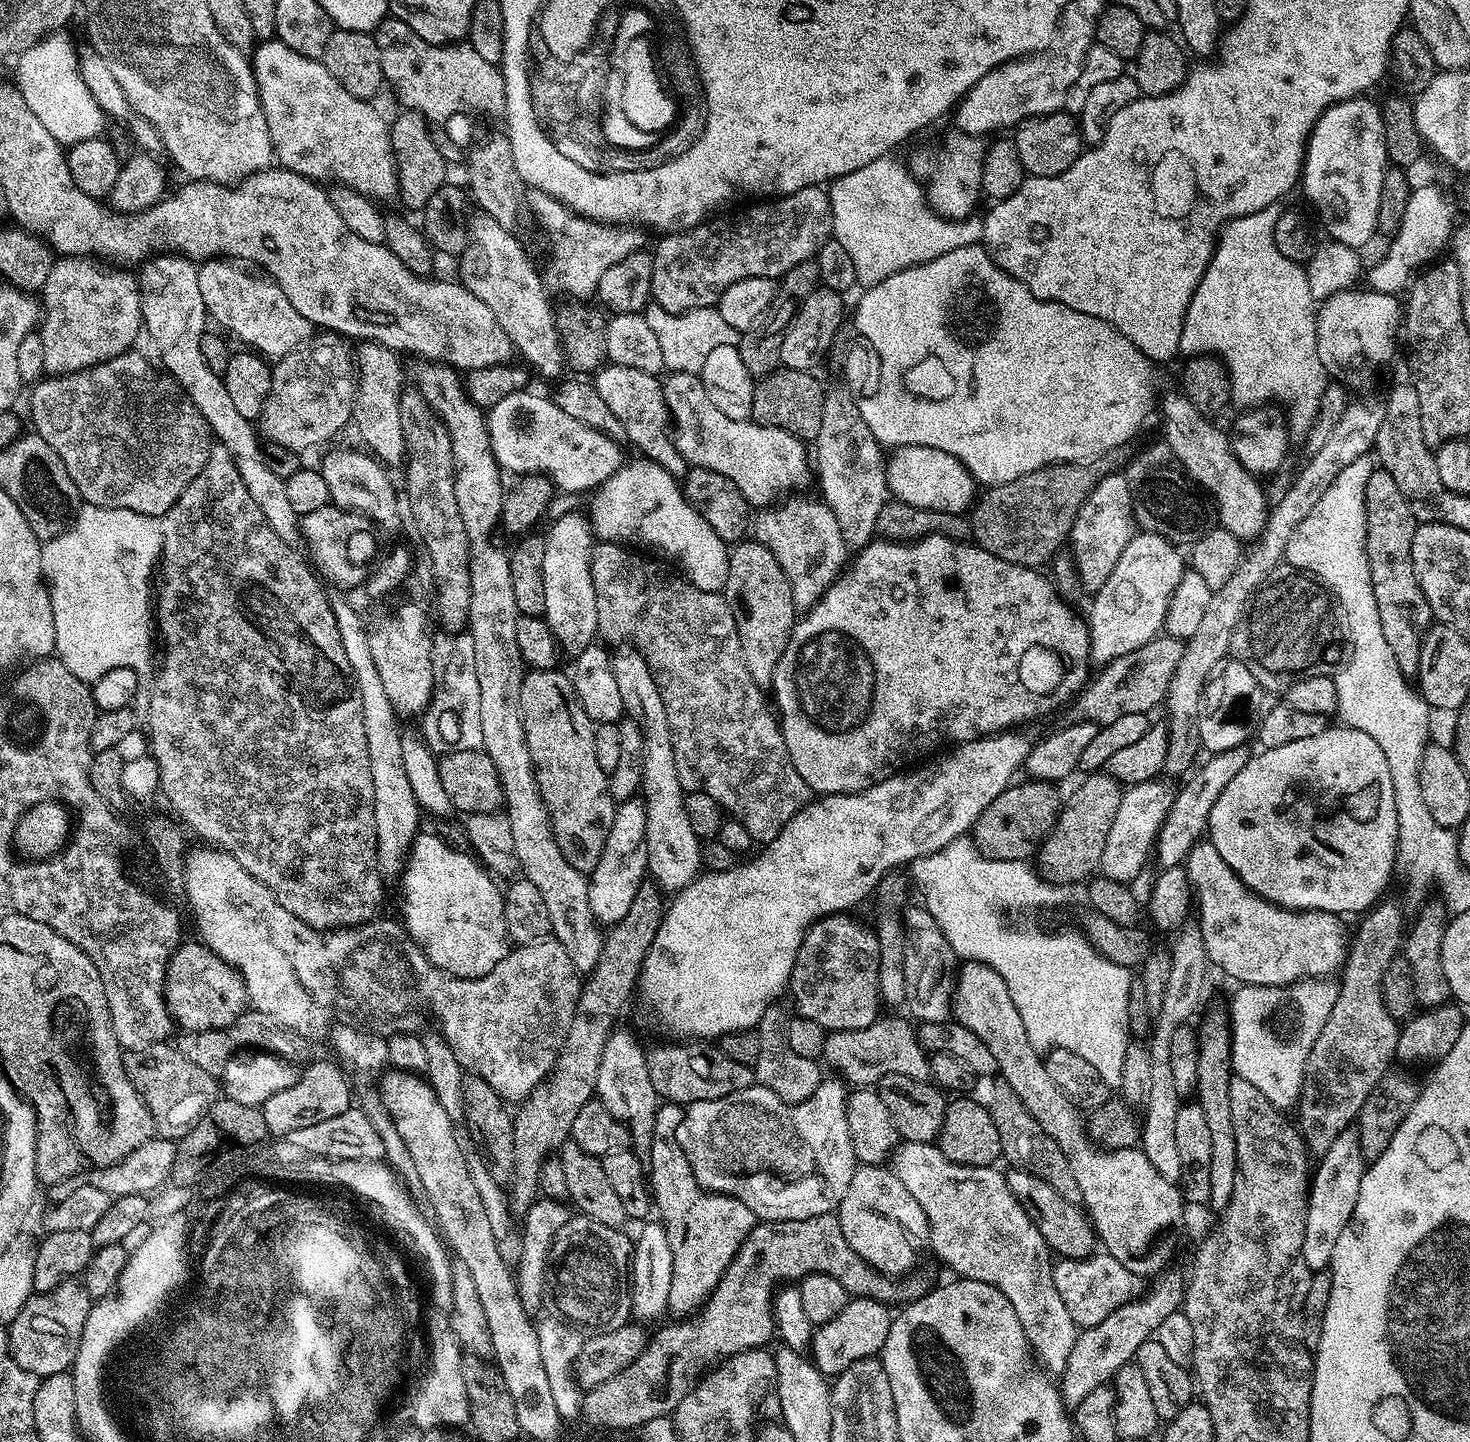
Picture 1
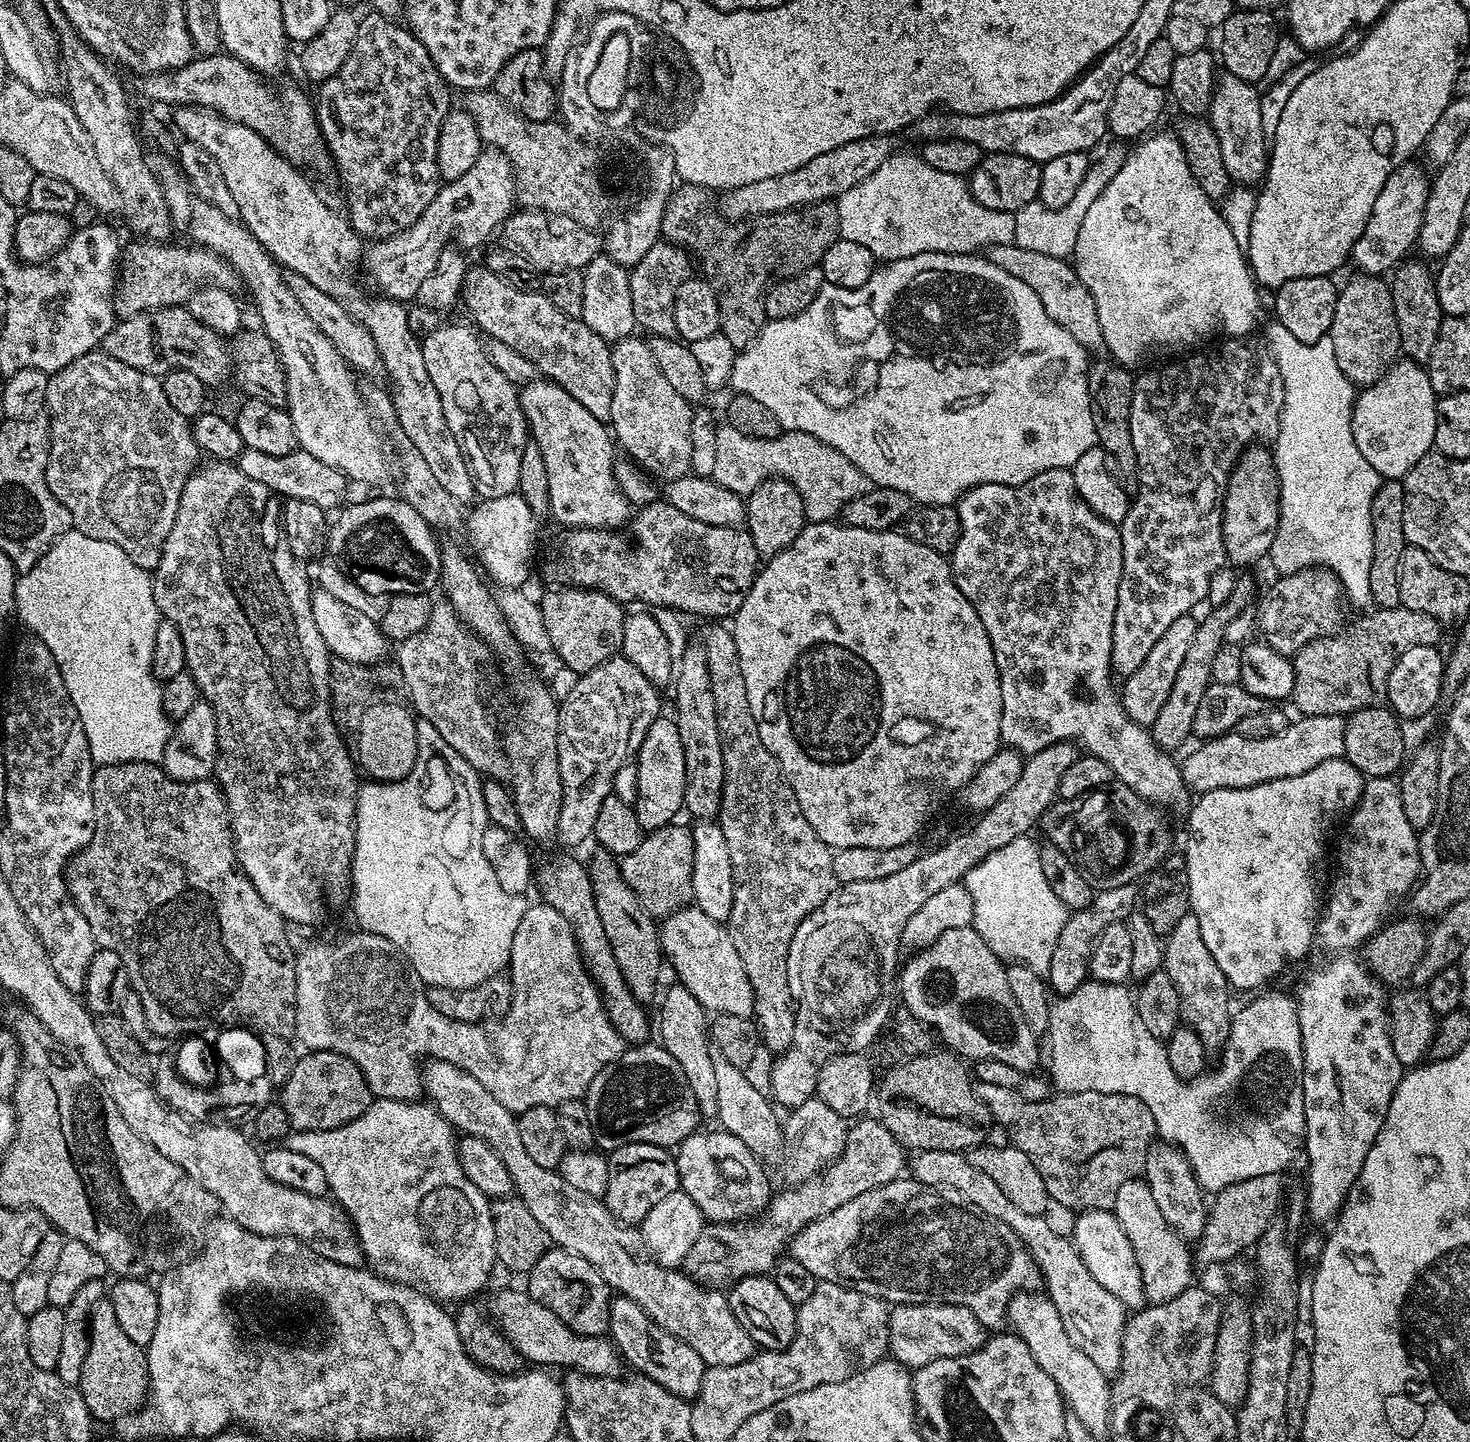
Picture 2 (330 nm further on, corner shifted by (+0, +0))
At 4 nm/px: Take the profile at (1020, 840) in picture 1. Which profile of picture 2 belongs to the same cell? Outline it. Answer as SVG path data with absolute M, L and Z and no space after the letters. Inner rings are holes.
M1116 782L1109 788L1096 788L1073 800L1057 799L1040 817L1039 827L1048 835L1047 843L1060 848L1062 854L1073 861L1077 868L1101 889L1121 888L1136 884L1141 878L1157 868L1173 851L1172 828L1157 805L1142 798L1133 788Z

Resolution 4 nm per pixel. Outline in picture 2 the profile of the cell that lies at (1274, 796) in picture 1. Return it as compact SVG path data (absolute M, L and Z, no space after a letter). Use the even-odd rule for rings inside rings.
M1343 758L1322 762L1314 770L1306 770L1306 774L1298 774L1294 778L1278 778L1274 782L1262 782L1258 786L1245 788L1219 788L1203 793L1200 800L1191 805L1187 813L1188 845L1182 849L1186 862L1186 874L1190 878L1190 912L1198 918L1198 926L1202 926L1202 942L1206 942L1206 950L1210 950L1210 958L1218 962L1218 970L1228 979L1233 989L1241 988L1248 992L1251 988L1260 988L1267 980L1272 980L1287 964L1300 960L1312 948L1312 939L1318 936L1318 921L1322 915L1322 896L1312 889L1308 881L1308 871L1320 860L1324 852L1324 839L1328 836L1328 827L1339 821L1341 817L1352 811L1364 789L1364 773L1359 772L1350 761Z

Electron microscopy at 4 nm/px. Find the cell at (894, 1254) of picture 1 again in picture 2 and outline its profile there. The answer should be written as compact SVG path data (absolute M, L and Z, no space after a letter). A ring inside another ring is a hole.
M926 1303L897 1304L891 1309L891 1311L889 1311L888 1314L888 1347L890 1349L891 1355L895 1357L895 1359L899 1360L901 1364L907 1366L909 1369L915 1370L917 1368L921 1368L922 1366L926 1366L935 1360L950 1358L951 1356L965 1356L974 1350L978 1350L981 1346L983 1346L986 1339L986 1331L984 1332L984 1327L986 1327L985 1321L979 1320L978 1317L969 1310L969 1308L962 1306L961 1304L955 1306L940 1306L937 1308Z

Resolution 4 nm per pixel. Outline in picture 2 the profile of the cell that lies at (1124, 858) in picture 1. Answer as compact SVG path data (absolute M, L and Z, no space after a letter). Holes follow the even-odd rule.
M1301 715L1299 719L1297 724L1290 722L1286 730L1274 734L1274 738L1246 738L1233 730L1225 736L1205 739L1182 760L1185 785L1196 794L1219 788L1258 786L1262 782L1306 774L1306 770L1314 770L1322 762L1343 757L1345 717Z

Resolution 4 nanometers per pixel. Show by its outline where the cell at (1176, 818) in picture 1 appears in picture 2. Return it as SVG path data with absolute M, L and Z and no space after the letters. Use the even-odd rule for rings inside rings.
M1127 884L1121 888L1106 888L1097 891L1088 908L1073 911L1068 924L1058 937L1057 949L1054 950L1054 956L1050 961L1050 968L1046 977L1047 987L1060 998L1076 992L1080 984L1089 979L1088 961L1092 958L1090 945L1095 941L1097 935L1104 931L1107 924L1123 921L1137 911L1137 908L1137 885Z

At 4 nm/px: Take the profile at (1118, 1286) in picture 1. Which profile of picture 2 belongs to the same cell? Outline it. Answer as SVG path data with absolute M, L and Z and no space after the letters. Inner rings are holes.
M901 1178L881 1188L866 1190L866 1194L858 1194L858 1198L850 1198L850 1202L838 1206L838 1210L834 1210L814 1222L810 1222L798 1235L792 1237L790 1241L790 1256L791 1259L802 1262L802 1266L806 1266L806 1270L810 1270L810 1274L815 1276L817 1281L835 1280L847 1285L855 1282L861 1289L870 1293L871 1296L877 1296L879 1300L885 1301L892 1306L918 1303L926 1303L933 1306L955 1306L961 1304L969 1308L982 1321L987 1321L989 1319L988 1316L994 1315L995 1312L1003 1313L1008 1307L1008 1301L1016 1295L1018 1290L1035 1289L1042 1280L1040 1269L1037 1268L1023 1242L1016 1236L1016 1231L1010 1226L995 1220L989 1220L983 1212L973 1210L969 1207L968 1199L961 1192L953 1190L953 1188L931 1188L911 1178Z

